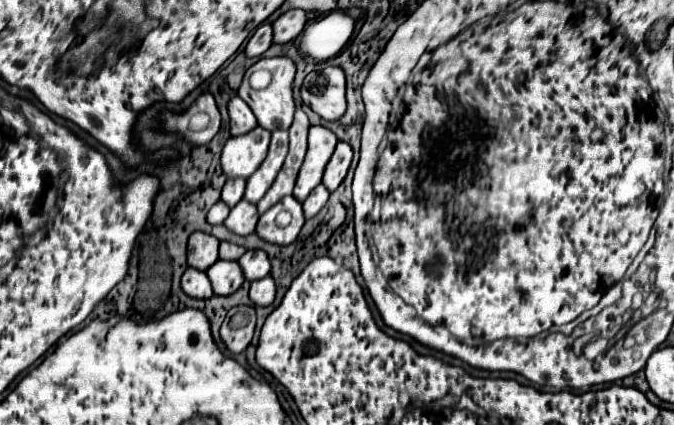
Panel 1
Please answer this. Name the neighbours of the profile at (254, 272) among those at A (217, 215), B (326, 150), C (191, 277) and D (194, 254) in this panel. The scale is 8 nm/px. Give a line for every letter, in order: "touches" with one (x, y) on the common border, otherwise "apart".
A: apart
B: apart
C: apart
D: apart

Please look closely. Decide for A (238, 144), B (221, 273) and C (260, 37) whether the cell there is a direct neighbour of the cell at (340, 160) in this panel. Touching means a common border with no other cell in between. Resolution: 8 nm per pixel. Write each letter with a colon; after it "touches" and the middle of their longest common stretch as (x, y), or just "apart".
A: apart
B: apart
C: apart

